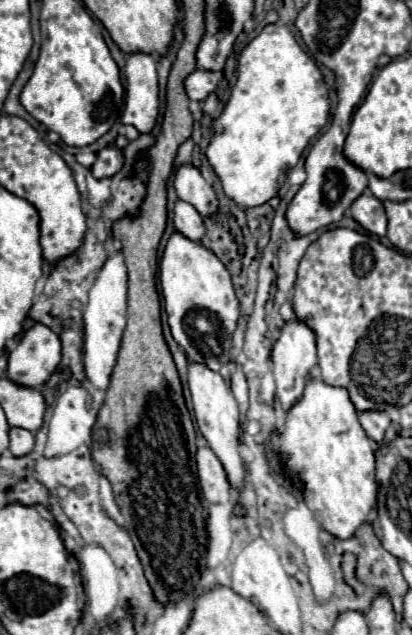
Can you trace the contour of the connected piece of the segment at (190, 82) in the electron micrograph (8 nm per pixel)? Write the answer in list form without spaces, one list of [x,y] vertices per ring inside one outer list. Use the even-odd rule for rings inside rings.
[[[197,68],[195,72],[191,72],[187,78],[185,78],[185,90],[187,90],[187,96],[191,100],[203,100],[209,96],[209,92],[213,92],[217,88],[217,74],[211,72],[211,70],[203,70],[203,68]]]

